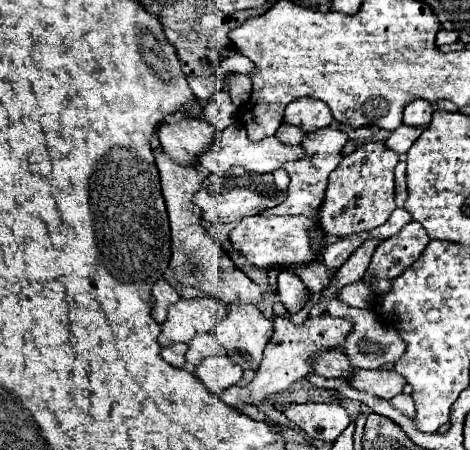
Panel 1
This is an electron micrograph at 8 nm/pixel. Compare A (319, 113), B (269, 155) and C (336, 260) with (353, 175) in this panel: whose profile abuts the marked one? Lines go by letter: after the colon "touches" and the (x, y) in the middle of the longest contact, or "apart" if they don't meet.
A: apart
B: apart
C: touches (351, 235)

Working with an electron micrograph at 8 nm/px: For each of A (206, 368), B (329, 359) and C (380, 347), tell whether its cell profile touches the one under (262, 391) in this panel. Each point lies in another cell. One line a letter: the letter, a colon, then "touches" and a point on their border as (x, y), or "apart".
A: touches (227, 388)
B: touches (320, 351)
C: touches (343, 319)

